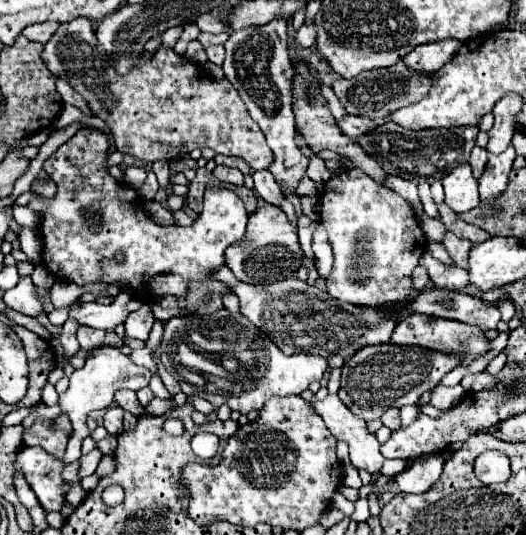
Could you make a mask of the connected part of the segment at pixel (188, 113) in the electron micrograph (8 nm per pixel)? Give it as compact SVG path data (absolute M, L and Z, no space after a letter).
M78 17L58 27L58 31L42 47L42 61L48 65L52 75L66 79L74 87L74 91L86 99L90 111L96 117L104 119L112 127L116 149L122 153L130 153L140 161L146 163L158 159L172 161L184 153L190 153L192 149L204 149L204 147L210 147L216 153L236 155L244 159L252 169L266 169L274 161L274 155L266 145L266 137L262 135L258 123L250 119L250 113L244 101L240 99L238 91L232 87L232 83L228 79L214 81L200 65L190 63L186 57L174 53L172 49L160 47L154 53L152 61L140 59L138 67L134 67L134 71L122 77L114 71L114 67L110 67L106 55L102 55L90 19Z

